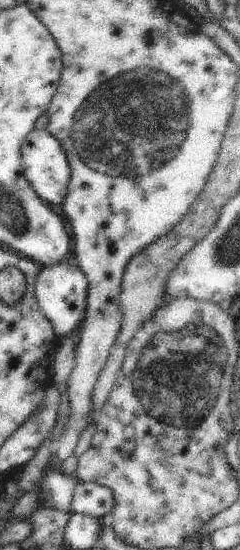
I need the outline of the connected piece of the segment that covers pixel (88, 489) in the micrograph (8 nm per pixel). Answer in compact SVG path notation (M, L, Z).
M80 482L73 494L71 513L80 513L101 519L112 512L114 505L115 500L111 490L96 483Z

